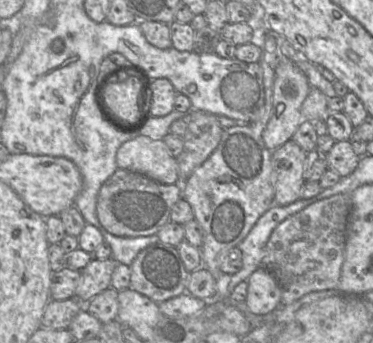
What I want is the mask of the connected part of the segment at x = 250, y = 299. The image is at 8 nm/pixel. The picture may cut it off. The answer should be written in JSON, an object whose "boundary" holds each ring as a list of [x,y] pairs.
{"boundary":[[[259,267],[250,275],[247,283],[245,303],[253,314],[270,314],[280,306],[281,289],[268,270]]]}

